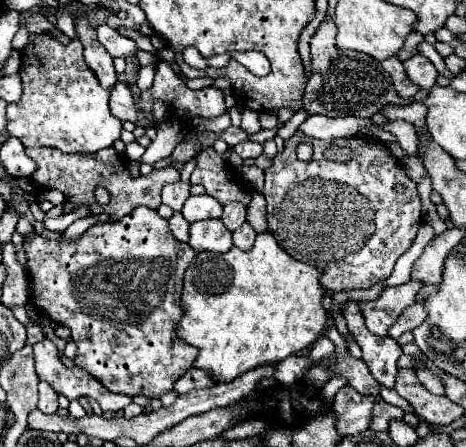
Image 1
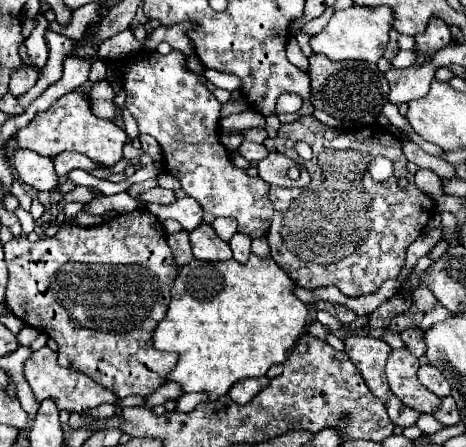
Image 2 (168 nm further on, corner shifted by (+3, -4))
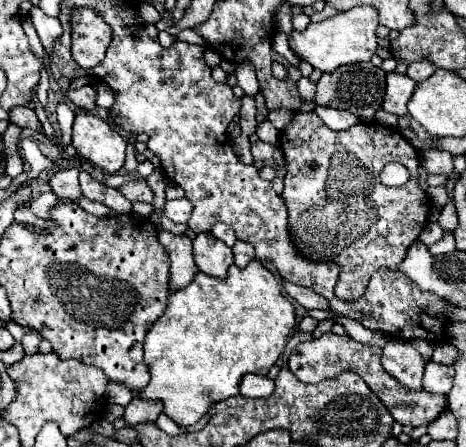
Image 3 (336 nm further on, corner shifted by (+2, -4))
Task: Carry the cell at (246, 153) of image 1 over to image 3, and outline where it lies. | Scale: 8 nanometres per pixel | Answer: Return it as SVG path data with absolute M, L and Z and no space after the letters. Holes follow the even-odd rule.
M257 140L257 142L251 146L251 156L253 156L255 160L271 160L273 154L275 154L275 150L277 150L277 146Z

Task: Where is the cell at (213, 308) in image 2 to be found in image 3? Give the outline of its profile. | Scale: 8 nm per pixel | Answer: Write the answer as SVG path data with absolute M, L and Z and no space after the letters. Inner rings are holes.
M251 260L243 270L233 264L225 280L199 272L189 288L169 294L165 314L147 332L143 348L151 380L137 392L137 396L141 400L163 402L163 412L177 426L191 426L211 408L211 404L239 394L239 384L245 374L265 376L281 356L295 324L293 304L283 296L281 284L259 260Z

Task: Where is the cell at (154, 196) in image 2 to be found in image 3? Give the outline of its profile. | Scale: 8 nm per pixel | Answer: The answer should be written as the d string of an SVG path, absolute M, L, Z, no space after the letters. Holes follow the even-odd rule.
M131 180L119 186L119 192L131 202L153 202L153 190L145 182L139 182L139 180Z

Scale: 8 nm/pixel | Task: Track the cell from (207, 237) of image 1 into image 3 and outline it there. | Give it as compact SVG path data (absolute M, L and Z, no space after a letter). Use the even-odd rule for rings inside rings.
M203 232L193 240L193 256L199 272L221 280L227 276L227 270L233 264L231 248L221 244L221 240L209 232Z

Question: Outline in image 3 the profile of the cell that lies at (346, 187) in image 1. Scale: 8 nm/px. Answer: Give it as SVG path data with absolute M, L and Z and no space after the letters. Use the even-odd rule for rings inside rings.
M297 112L293 116L291 124L281 132L281 150L287 164L283 202L289 210L289 228L297 250L317 262L337 262L341 266L341 274L335 286L335 296L343 302L359 300L365 294L367 282L373 272L377 272L377 268L397 270L409 246L419 238L421 230L427 226L431 204L427 200L427 194L421 192L417 184L419 152L395 128L359 122L347 130L335 132L327 128L315 112ZM389 162L405 164L405 168L411 172L407 184L397 188L381 184L379 174Z

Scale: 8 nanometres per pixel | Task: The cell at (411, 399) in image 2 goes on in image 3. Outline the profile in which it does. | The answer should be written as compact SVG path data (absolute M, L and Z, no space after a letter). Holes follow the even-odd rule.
M387 342L383 346L381 354L383 368L397 378L401 384L405 384L409 390L421 390L423 370L425 362L421 354L407 342Z

